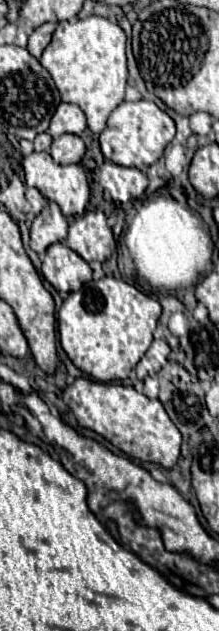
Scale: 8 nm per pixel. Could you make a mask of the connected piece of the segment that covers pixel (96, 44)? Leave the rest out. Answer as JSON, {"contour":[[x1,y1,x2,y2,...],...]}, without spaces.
{"contour":[[101,16,59,22,51,44,39,58,59,88,61,100,77,104,85,112,91,132,101,132,109,114,123,102,127,84,125,40,125,32,119,28,119,24,113,24]]}

